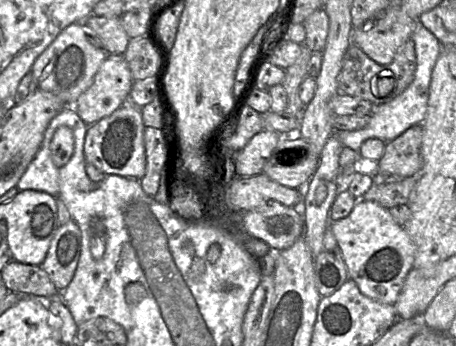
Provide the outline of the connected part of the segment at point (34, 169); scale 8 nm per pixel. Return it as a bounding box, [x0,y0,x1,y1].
[16,115,59,197]

